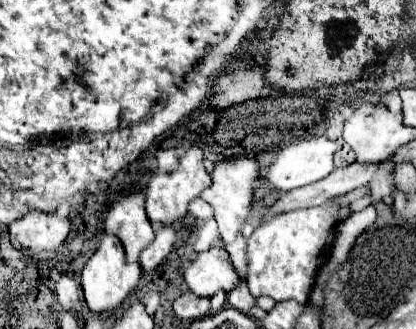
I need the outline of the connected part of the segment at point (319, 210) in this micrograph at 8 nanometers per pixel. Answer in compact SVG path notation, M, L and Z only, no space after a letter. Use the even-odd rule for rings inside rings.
M327 201L325 205L319 205L319 207L295 209L295 211L289 211L289 213L281 213L273 219L261 223L253 231L253 235L247 239L247 287L249 287L251 295L253 297L269 295L277 303L289 301L289 299L297 301L299 305L307 303L309 295L311 295L311 289L315 285L317 271L327 261L325 247L327 247L327 241L333 243L335 227L337 227L337 203L335 201Z

